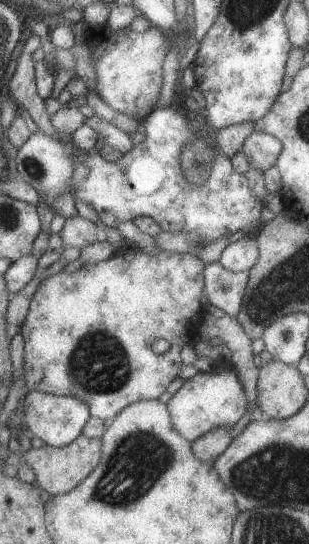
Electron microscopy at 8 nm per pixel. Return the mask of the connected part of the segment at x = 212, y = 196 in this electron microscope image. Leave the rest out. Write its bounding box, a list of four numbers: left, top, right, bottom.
[68,107,265,242]

